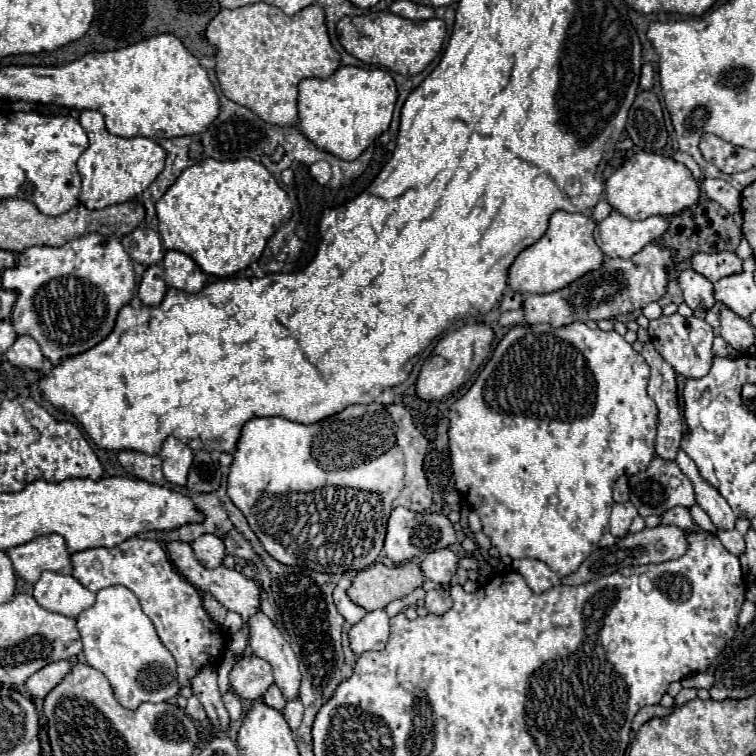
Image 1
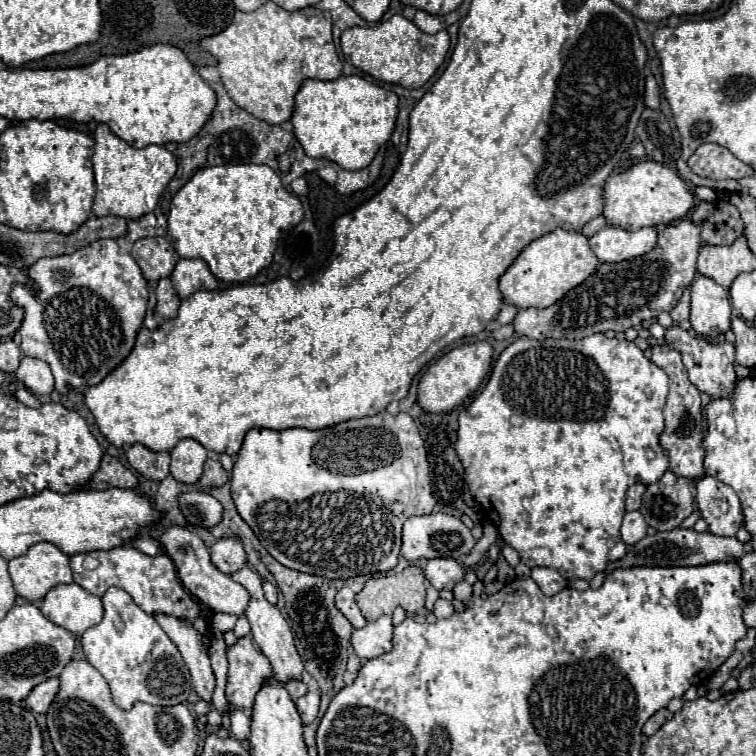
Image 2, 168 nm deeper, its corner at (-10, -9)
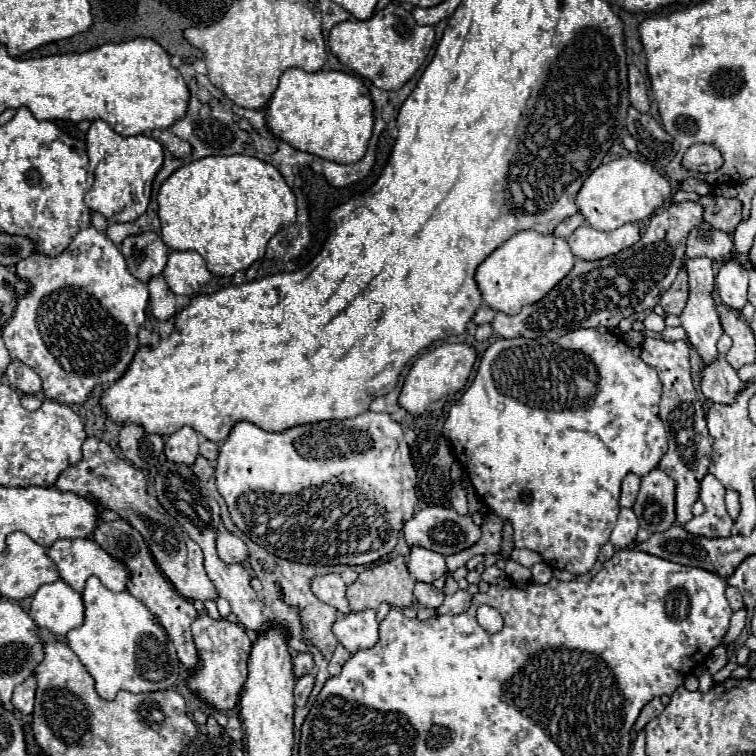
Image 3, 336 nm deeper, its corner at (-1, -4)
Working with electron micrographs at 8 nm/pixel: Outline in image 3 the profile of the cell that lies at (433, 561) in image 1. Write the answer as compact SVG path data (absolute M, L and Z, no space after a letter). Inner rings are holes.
M411 548L409 572L413 574L415 580L431 584L433 580L441 578L447 572L445 556L433 552L433 550L425 550L425 548Z

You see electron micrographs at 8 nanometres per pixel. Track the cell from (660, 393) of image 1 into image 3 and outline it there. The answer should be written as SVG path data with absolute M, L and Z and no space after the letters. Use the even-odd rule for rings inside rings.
M645 338L641 346L641 358L645 364L653 366L663 382L663 394L659 402L659 416L665 424L665 430L669 434L669 450L661 458L659 468L669 474L677 482L677 522L685 526L693 514L691 506L699 498L699 482L707 474L709 468L709 456L711 456L711 436L707 432L705 424L705 412L701 406L701 400L695 392L693 378L691 378L691 366L689 366L689 346L685 340L665 342L661 338Z

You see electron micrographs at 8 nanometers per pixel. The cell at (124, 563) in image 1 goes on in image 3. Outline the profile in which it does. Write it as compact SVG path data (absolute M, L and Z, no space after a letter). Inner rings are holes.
M83 538L83 540L57 540L53 546L47 548L47 554L51 560L57 564L61 578L77 592L85 590L85 580L89 576L97 576L103 586L107 586L113 592L125 592L125 584L129 584L129 572L125 572L125 564L121 560L109 556L93 538Z

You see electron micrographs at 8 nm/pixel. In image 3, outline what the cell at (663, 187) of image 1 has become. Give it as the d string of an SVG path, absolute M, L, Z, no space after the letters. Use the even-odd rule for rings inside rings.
M627 156L595 168L583 182L583 188L579 190L575 202L589 226L597 230L615 230L629 222L645 222L659 206L671 198L671 194L673 190L669 180L661 176L649 162Z

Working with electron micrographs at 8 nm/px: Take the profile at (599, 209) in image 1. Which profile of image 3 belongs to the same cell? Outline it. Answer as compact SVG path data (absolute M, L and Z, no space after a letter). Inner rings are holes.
M575 214L575 216L569 216L565 218L557 228L555 228L555 236L563 236L563 238L569 238L581 224L585 224L585 216L581 214Z

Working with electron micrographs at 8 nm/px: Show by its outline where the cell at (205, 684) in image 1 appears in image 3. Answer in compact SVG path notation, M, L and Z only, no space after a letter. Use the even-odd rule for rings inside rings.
M115 520L115 522L101 522L97 526L97 530L93 532L93 540L103 548L107 550L111 556L115 556L117 560L121 560L127 570L131 572L131 582L127 586L127 590L137 598L141 600L149 612L153 612L153 616L157 616L159 624L167 630L171 642L175 644L177 648L177 656L181 660L181 664L187 668L187 670L193 670L195 664L197 664L197 648L193 644L193 634L191 634L191 624L193 620L197 618L197 612L193 608L193 604L183 598L167 580L165 576L159 572L143 536L127 522L127 520Z

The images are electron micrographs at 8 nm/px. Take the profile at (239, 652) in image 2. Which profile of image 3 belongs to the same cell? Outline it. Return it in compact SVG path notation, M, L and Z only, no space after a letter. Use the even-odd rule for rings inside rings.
M201 612L193 626L191 626L195 646L199 650L199 656L203 658L203 668L193 670L189 676L189 688L199 692L199 698L203 698L209 706L217 710L231 710L239 702L241 688L247 680L247 662L251 652L251 640L243 626L231 624L227 620L211 620L205 612Z

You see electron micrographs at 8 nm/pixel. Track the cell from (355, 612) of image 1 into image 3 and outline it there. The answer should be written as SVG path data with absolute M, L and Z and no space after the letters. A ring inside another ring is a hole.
M325 574L325 576L317 576L311 584L315 596L319 600L323 600L325 604L333 606L335 610L339 610L343 616L351 614L349 602L345 598L345 582L341 580L339 574Z

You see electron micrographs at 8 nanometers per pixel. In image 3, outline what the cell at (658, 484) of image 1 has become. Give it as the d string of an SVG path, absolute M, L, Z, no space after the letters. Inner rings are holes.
M659 468L643 476L637 510L641 528L651 534L667 530L675 522L675 480Z

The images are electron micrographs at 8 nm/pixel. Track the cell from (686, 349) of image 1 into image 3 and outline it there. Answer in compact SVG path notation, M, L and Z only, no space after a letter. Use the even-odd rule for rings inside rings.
M723 356L707 364L701 372L701 392L711 402L731 404L741 388L743 382L739 380L737 372L729 366L729 362Z

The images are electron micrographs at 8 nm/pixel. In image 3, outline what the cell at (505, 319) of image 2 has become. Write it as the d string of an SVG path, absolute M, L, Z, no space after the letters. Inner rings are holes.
M483 304L483 306L475 312L473 322L475 322L475 324L489 324L489 322L493 322L493 316L495 316L495 310L489 308L487 304Z

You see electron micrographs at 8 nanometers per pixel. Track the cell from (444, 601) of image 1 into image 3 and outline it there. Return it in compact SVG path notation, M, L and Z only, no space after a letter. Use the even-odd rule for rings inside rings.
M417 582L413 594L415 594L415 598L417 598L417 602L419 602L421 606L433 608L433 610L437 610L437 608L441 606L443 598L445 598L445 594L443 594L441 590L437 590L435 586L425 584L425 582Z

